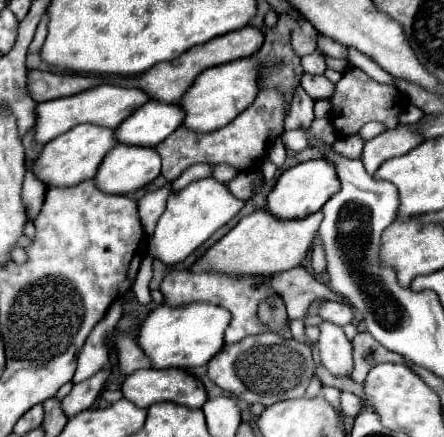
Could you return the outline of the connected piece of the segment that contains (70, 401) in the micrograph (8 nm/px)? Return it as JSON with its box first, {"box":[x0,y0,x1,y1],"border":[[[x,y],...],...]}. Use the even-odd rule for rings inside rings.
{"box":[62,368,110,418],"border":[[[108,368],[108,370],[100,370],[100,372],[94,374],[92,378],[88,378],[88,380],[84,380],[84,382],[72,386],[70,394],[62,400],[62,410],[64,410],[66,418],[72,418],[72,416],[76,416],[78,412],[88,410],[88,408],[94,404],[94,400],[98,398],[100,390],[102,390],[104,384],[106,384],[108,374],[110,374],[110,368]]]}

